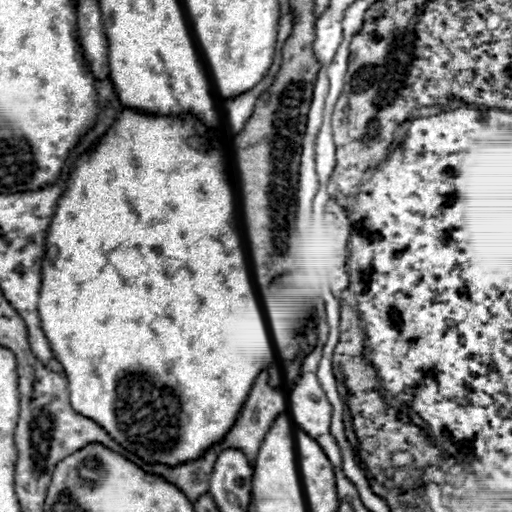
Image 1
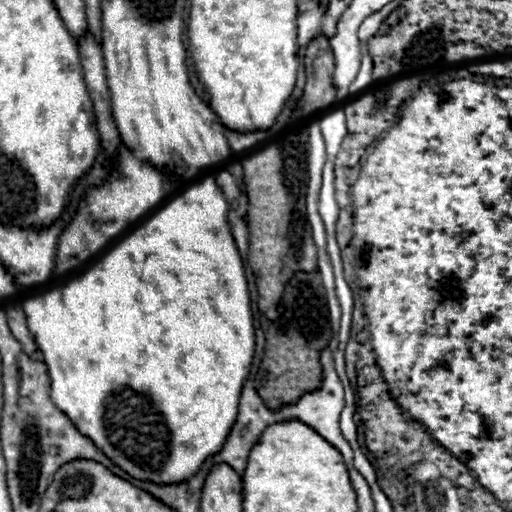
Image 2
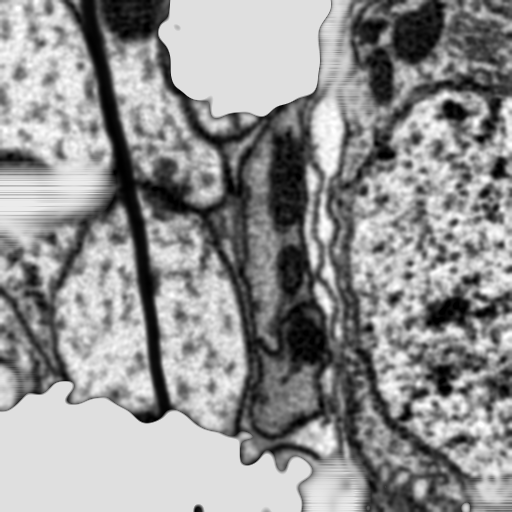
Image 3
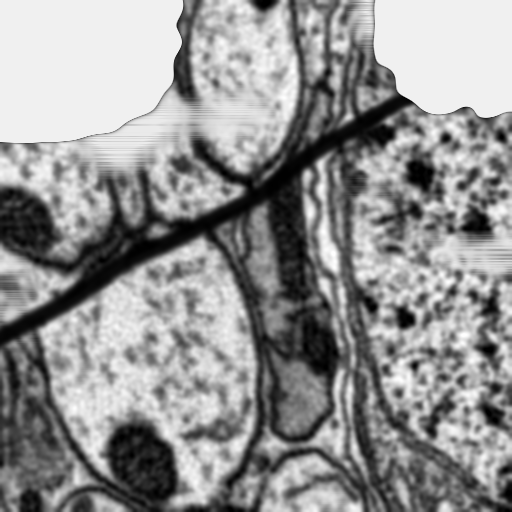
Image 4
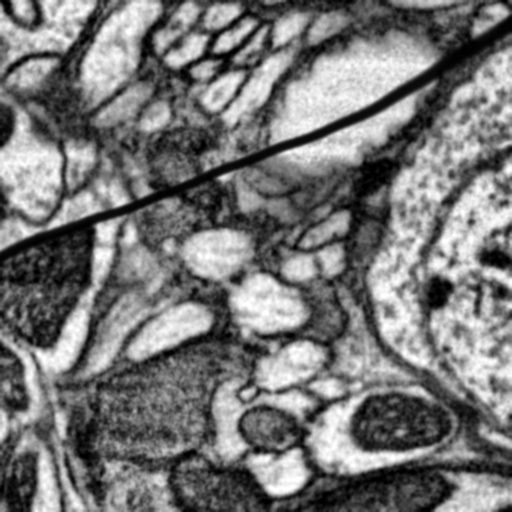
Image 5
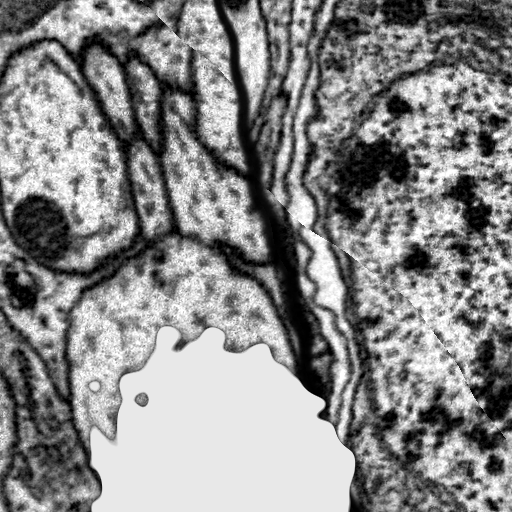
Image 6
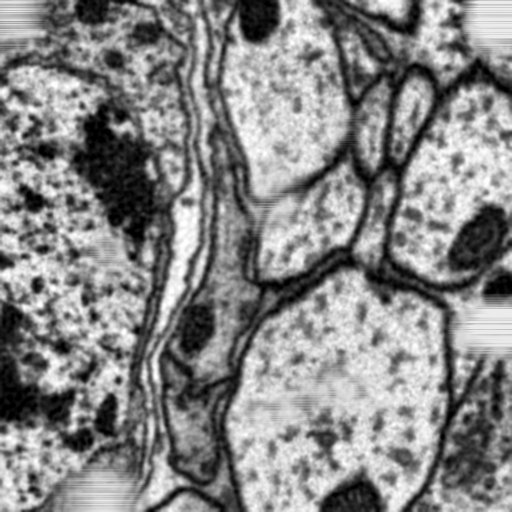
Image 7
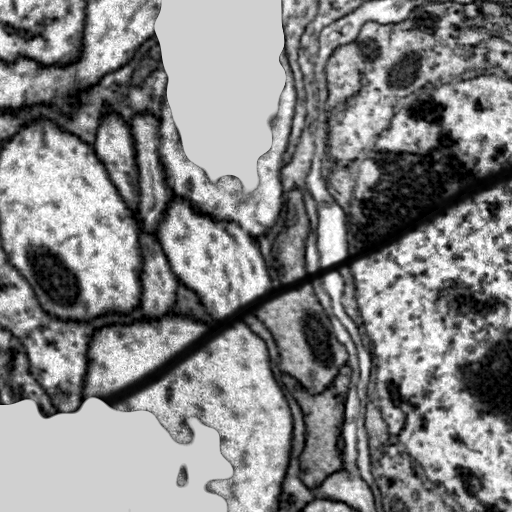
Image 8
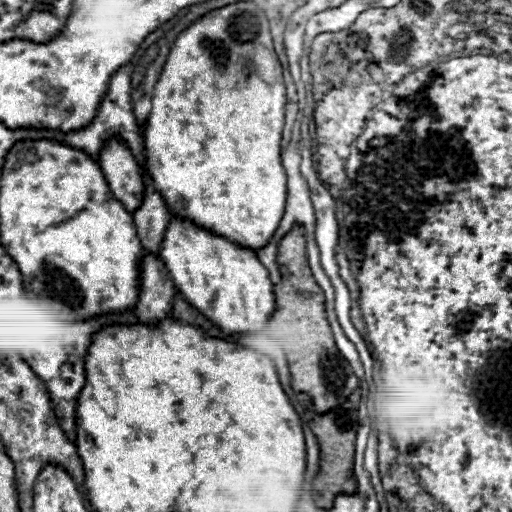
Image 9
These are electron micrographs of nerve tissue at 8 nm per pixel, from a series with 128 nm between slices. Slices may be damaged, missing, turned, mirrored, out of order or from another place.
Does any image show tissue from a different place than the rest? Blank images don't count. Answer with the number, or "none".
5

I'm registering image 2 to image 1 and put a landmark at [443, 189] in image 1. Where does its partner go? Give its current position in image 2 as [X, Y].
[447, 175]

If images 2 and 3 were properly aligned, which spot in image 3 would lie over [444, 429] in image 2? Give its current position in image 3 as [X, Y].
[442, 434]

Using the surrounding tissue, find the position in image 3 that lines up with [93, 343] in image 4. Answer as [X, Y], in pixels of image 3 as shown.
[121, 358]

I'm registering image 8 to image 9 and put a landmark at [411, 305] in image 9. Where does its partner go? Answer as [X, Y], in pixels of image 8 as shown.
[403, 291]

